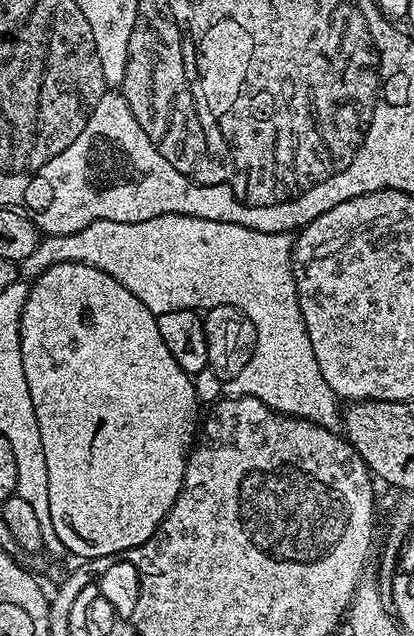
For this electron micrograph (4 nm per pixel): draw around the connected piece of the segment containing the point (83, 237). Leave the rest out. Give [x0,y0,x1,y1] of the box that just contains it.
[18,213,342,430]

